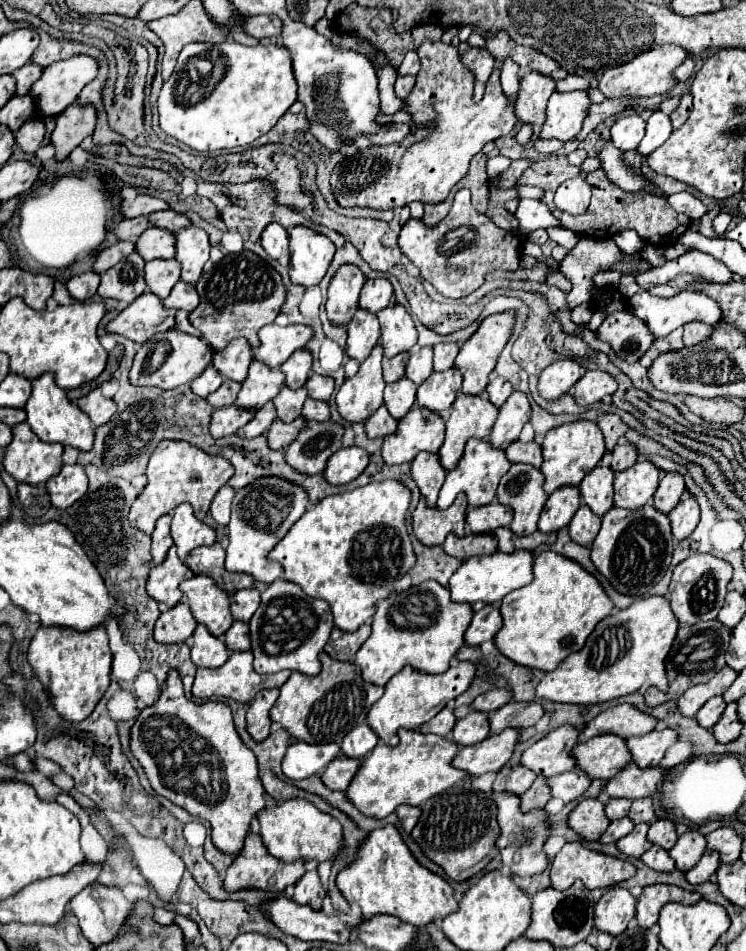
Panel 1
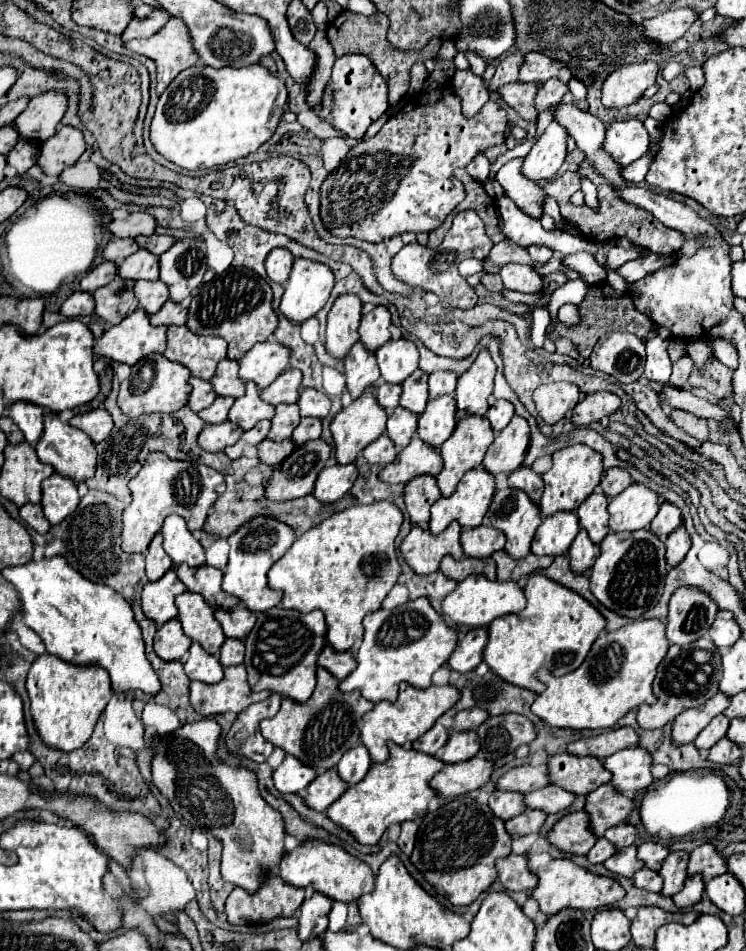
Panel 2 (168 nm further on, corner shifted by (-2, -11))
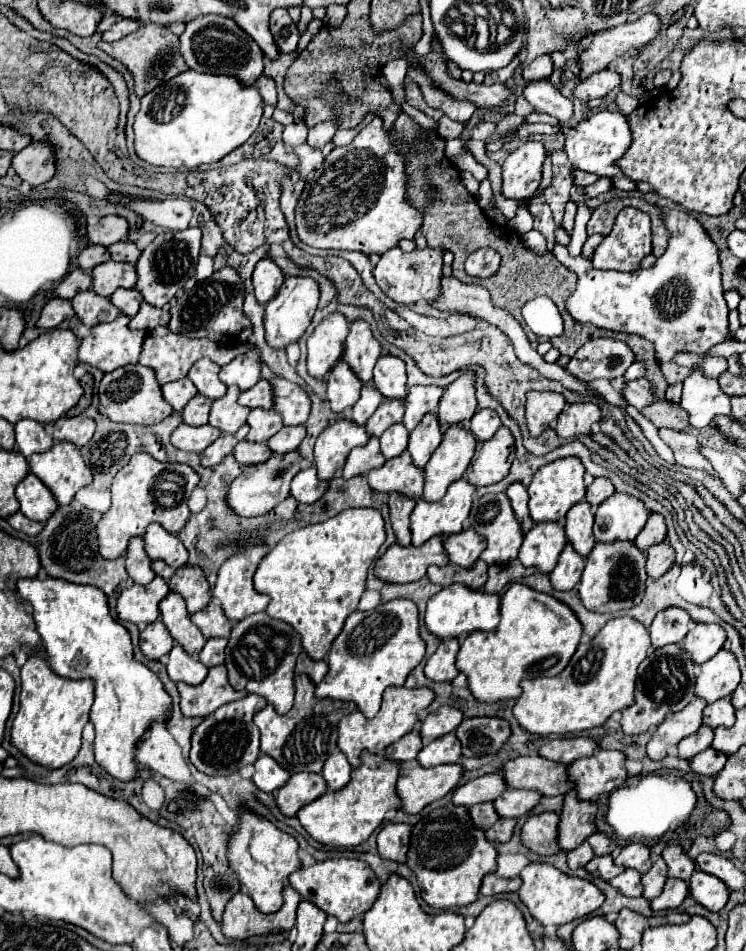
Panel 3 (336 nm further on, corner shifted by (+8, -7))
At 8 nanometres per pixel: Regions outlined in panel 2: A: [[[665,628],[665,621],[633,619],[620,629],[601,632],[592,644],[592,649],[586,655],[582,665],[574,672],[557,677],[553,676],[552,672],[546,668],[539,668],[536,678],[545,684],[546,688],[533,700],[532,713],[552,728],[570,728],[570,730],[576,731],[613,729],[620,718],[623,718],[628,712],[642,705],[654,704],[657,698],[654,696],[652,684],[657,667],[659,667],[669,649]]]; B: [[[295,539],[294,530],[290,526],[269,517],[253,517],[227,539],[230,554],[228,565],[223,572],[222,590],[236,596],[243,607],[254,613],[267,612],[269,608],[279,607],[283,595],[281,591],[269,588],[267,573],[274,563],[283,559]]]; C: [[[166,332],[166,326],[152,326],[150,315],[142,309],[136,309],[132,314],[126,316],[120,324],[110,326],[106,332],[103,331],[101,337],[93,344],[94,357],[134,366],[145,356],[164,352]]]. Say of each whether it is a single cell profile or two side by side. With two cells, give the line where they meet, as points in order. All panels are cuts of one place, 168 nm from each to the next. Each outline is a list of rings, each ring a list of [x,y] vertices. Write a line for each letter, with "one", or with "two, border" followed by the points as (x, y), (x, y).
A: one
B: one
C: one

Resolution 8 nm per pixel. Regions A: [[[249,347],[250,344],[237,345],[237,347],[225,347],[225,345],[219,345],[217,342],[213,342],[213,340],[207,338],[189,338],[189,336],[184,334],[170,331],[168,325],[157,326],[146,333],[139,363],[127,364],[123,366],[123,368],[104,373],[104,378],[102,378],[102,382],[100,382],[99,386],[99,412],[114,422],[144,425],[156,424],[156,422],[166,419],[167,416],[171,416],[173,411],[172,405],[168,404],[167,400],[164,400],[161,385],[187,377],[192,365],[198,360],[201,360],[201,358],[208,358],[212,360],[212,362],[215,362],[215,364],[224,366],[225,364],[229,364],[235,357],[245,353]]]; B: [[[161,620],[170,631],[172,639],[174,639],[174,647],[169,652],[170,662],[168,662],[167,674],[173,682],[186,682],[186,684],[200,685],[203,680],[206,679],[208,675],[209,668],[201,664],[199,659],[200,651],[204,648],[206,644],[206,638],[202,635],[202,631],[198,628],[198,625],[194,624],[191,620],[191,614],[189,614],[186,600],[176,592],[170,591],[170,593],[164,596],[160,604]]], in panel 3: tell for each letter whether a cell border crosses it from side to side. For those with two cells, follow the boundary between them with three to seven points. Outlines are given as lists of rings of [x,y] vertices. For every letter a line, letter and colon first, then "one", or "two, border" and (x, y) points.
A: two, border (138, 363), (150, 367), (154, 371), (160, 385)
B: two, border (175, 643), (178, 643), (190, 655), (198, 657)

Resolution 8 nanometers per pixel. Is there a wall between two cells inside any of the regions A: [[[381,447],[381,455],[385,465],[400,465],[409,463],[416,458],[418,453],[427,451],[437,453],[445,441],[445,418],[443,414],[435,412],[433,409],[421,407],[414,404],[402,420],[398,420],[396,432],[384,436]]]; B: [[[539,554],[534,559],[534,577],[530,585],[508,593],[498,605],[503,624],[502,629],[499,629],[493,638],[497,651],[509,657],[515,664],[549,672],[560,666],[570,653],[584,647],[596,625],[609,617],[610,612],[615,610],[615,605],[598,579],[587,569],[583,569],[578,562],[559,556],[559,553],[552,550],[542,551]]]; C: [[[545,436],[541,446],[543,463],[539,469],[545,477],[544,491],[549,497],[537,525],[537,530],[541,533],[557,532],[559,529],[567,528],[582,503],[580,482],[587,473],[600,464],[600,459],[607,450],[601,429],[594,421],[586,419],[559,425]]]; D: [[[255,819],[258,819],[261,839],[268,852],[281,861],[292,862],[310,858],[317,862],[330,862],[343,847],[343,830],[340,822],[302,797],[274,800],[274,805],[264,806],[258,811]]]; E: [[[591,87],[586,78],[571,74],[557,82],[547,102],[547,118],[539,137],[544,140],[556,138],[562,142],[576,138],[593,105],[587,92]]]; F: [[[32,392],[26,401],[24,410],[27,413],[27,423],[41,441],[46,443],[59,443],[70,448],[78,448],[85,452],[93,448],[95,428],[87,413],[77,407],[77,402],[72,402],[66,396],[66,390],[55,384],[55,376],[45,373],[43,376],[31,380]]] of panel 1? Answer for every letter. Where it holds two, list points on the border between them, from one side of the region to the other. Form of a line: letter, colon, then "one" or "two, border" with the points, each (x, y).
A: one
B: one
C: two, border (578, 486), (564, 484), (549, 496)
D: one
E: two, border (554, 90), (570, 90), (586, 90)
F: one

